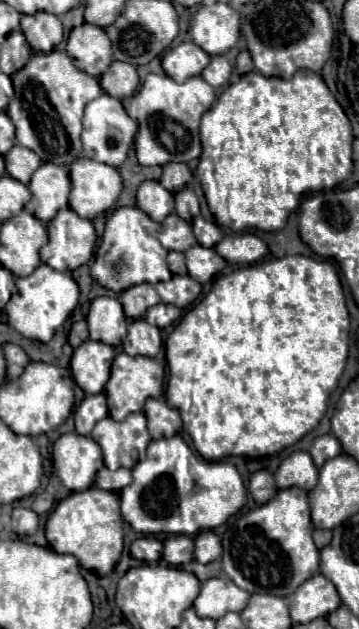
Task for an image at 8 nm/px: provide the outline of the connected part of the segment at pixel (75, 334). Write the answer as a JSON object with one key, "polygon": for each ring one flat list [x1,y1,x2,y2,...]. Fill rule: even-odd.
{"polygon":[[82,319,82,321,78,321,78,323,74,323,72,325,72,329,70,329,70,337,68,337,68,343,76,349,80,343,84,343,88,339,88,325,86,325,86,321]]}

